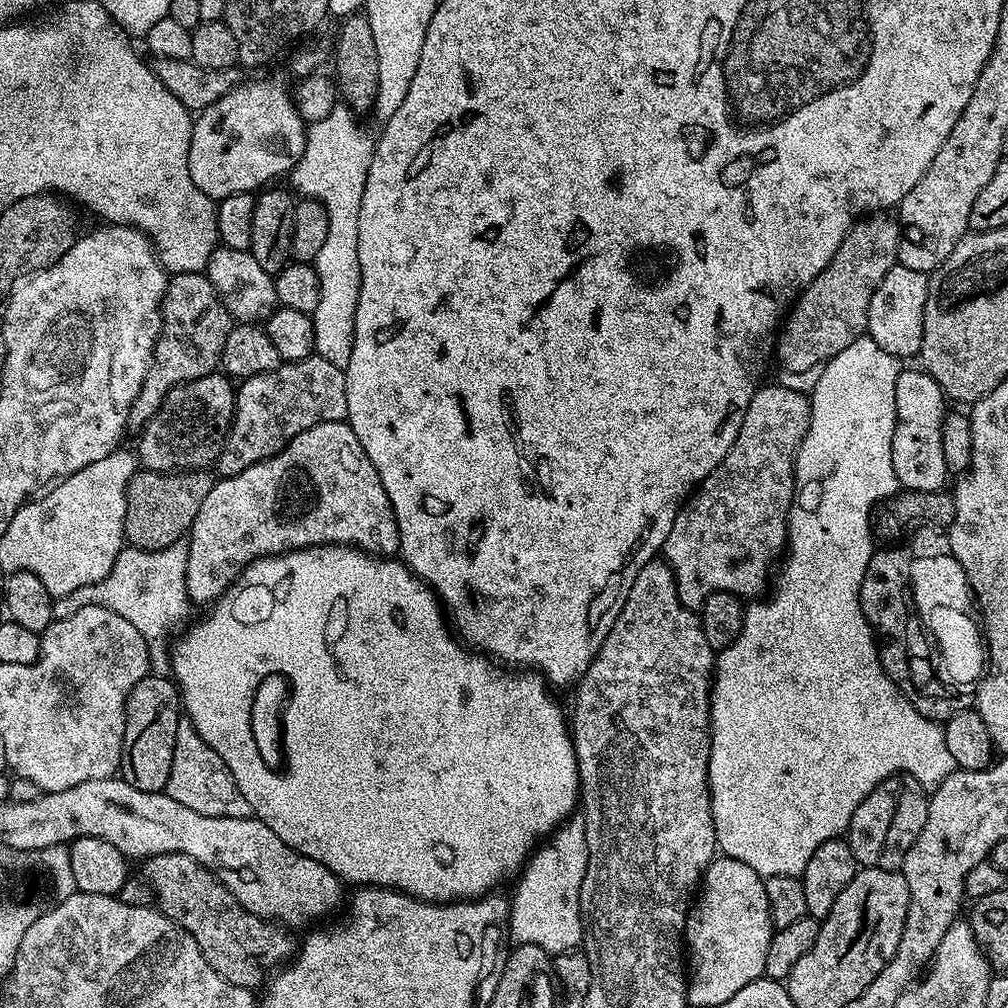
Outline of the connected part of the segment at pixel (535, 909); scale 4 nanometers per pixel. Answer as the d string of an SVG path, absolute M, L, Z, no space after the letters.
M569 819L533 851L519 873L520 885L510 896L507 935L516 944L542 946L550 954L579 949L584 942L580 891L587 865L586 830L579 819Z

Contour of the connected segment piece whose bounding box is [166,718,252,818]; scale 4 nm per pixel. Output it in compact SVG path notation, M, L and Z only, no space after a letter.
M187 718L181 719L178 738L174 738L174 762L170 762L170 782L166 789L174 802L182 802L189 810L198 814L210 814L210 818L246 818L252 816L250 802L242 798L242 790L238 790L238 782L234 782L234 774L218 758L206 742L192 728Z

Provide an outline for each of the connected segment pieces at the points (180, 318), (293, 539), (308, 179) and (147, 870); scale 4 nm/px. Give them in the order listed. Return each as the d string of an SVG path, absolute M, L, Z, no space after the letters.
M177 272L169 279L164 291L164 304L160 308L160 336L156 339L152 365L142 382L142 390L138 392L138 398L134 400L134 406L128 415L129 429L139 430L147 424L150 418L154 418L166 394L170 394L174 386L208 376L220 368L222 346L226 346L226 334L230 334L233 323L232 315L226 310L226 306L220 300L220 295L214 290L214 286L204 272L191 272L190 274Z
M343 420L310 426L310 430L302 430L278 454L242 470L242 474L225 476L213 483L186 537L185 588L189 601L196 606L211 606L250 562L319 544L347 544L381 558L395 557L400 551L398 522L386 486L378 478L374 462L366 458L362 442L358 442L352 427Z
M337 106L318 122L308 124L306 128L306 146L302 150L302 158L292 168L291 187L301 197L319 200L326 210L328 229L326 242L322 250L318 250L314 267L318 274L320 293L318 294L318 310L310 313L314 326L315 355L326 358L326 362L334 362L334 366L345 369L350 362L350 354L354 346L354 310L358 310L358 294L360 293L360 267L358 266L358 210L362 206L362 190L366 190L366 174L370 170L374 136L371 136L359 124L357 113L347 106Z
M158 854L147 857L143 864L142 876L152 885L155 907L192 935L206 962L226 982L239 988L259 989L265 979L264 968L275 969L293 959L294 944L292 948L289 933L275 923L250 914L215 872L194 862L194 858L186 854Z

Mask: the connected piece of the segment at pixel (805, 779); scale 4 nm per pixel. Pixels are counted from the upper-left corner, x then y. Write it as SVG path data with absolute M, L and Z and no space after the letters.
M865 334L859 336L846 350L838 350L834 358L830 358L822 370L822 378L818 378L818 386L810 393L812 413L810 426L806 430L806 438L802 438L800 448L796 452L794 469L794 488L792 505L788 515L788 542L786 555L778 568L778 575L767 593L768 600L756 598L745 607L742 630L738 638L729 648L719 649L712 682L712 722L710 731L712 745L708 759L708 789L712 799L712 817L716 831L716 846L723 855L734 858L738 862L746 862L750 870L759 876L795 876L803 877L806 862L810 862L814 850L822 846L822 842L843 837L850 826L850 818L854 818L854 810L887 776L898 772L907 772L909 776L921 784L926 790L935 789L952 772L957 771L954 757L946 747L946 734L937 721L927 720L903 694L898 686L886 674L880 661L880 650L872 623L864 617L860 591L862 578L866 578L866 566L870 566L870 558L874 551L874 533L872 531L872 509L881 500L896 495L901 487L900 479L894 474L892 461L892 439L896 425L896 403L894 390L898 386L898 378L902 371L901 361L895 356L886 354L878 342L874 342Z

